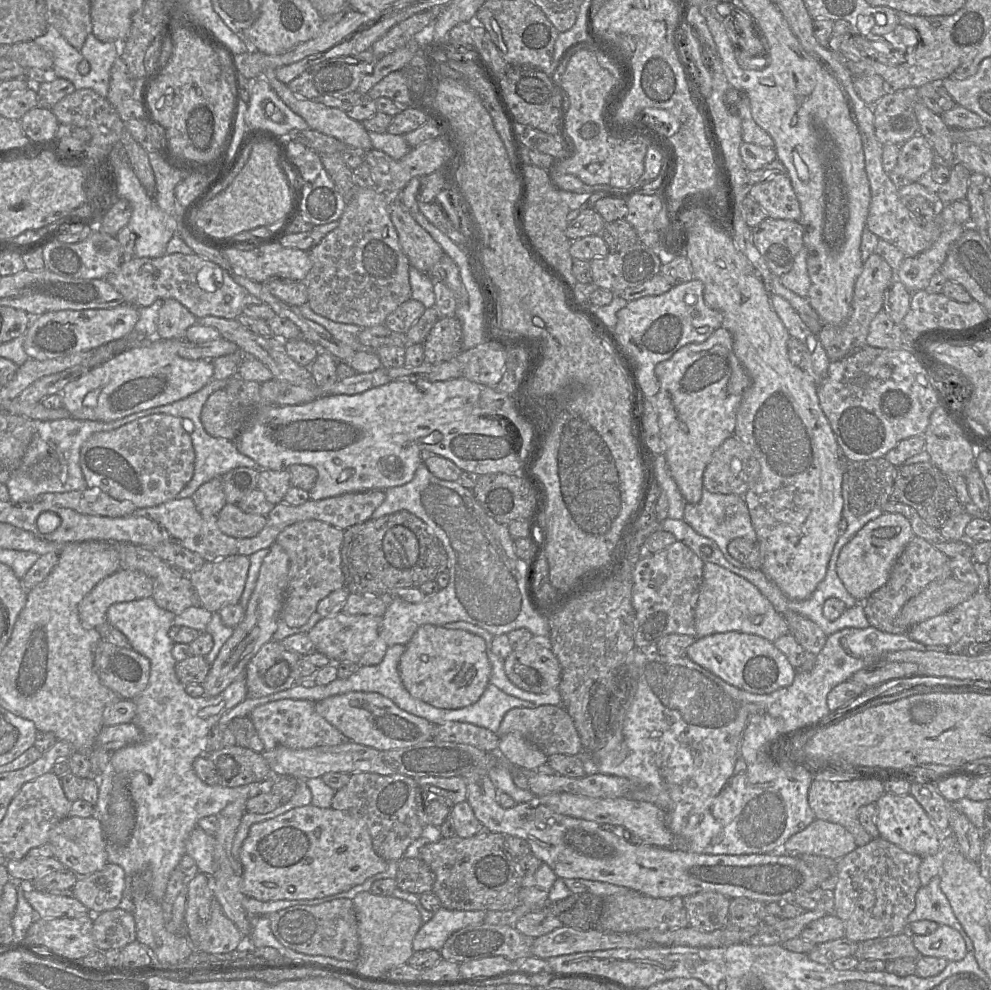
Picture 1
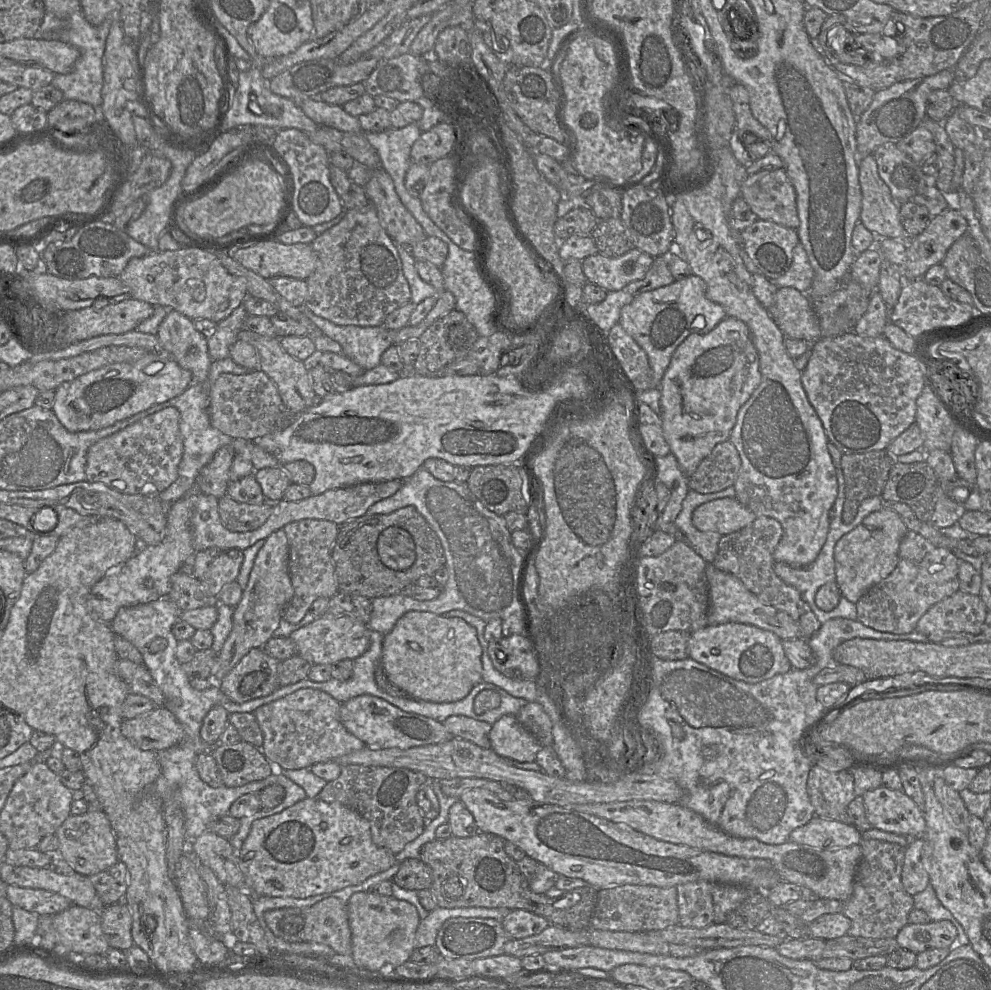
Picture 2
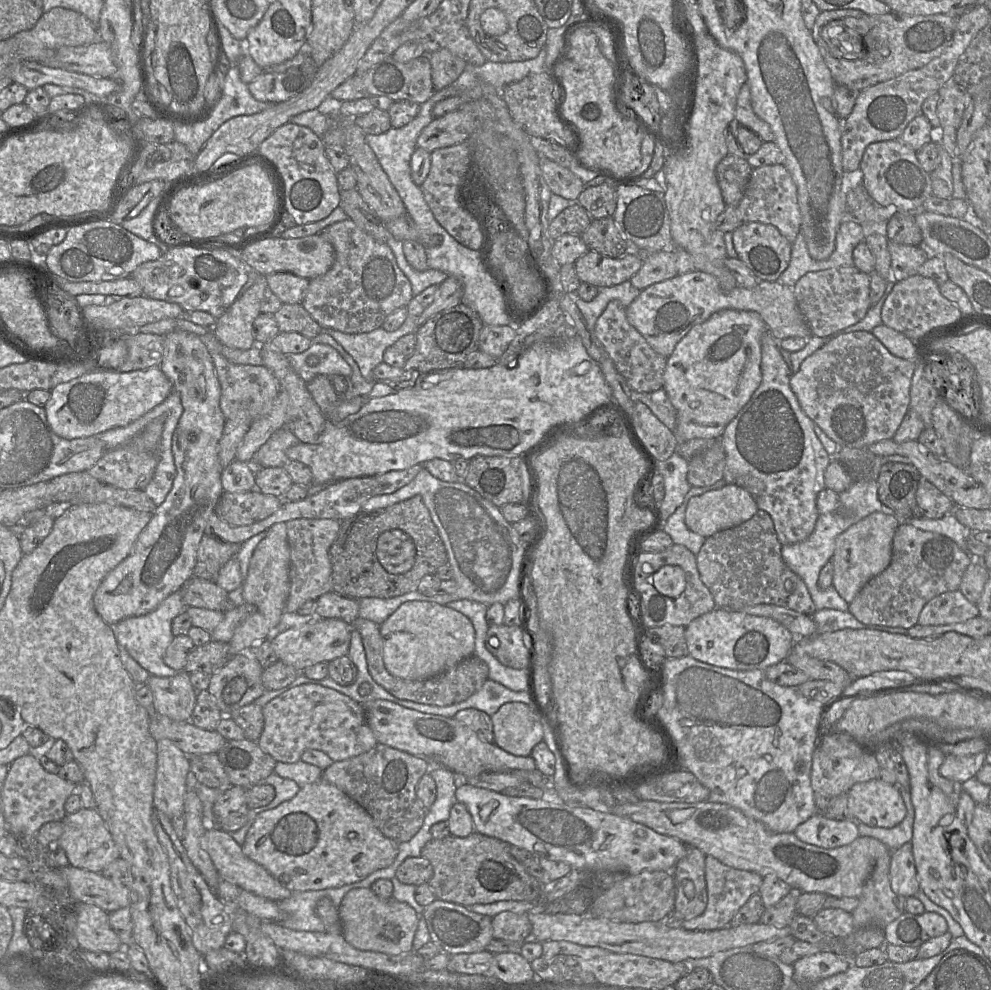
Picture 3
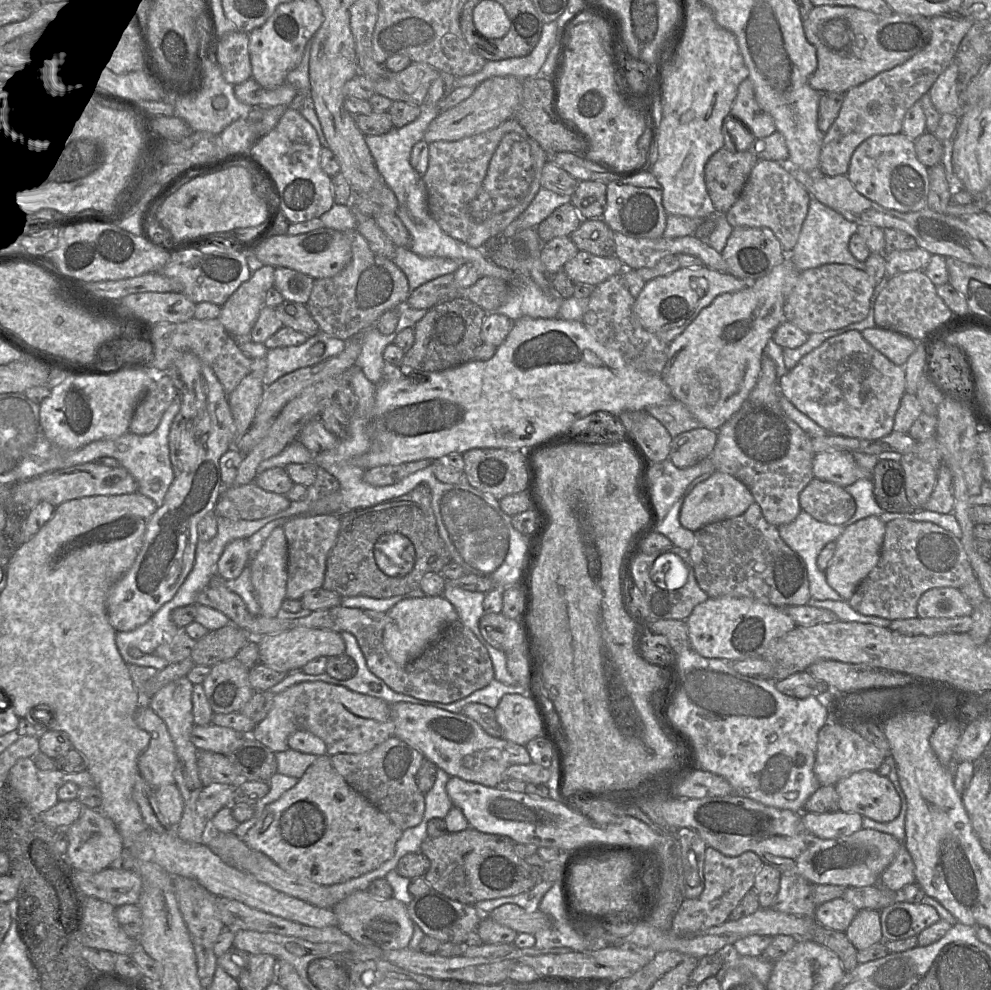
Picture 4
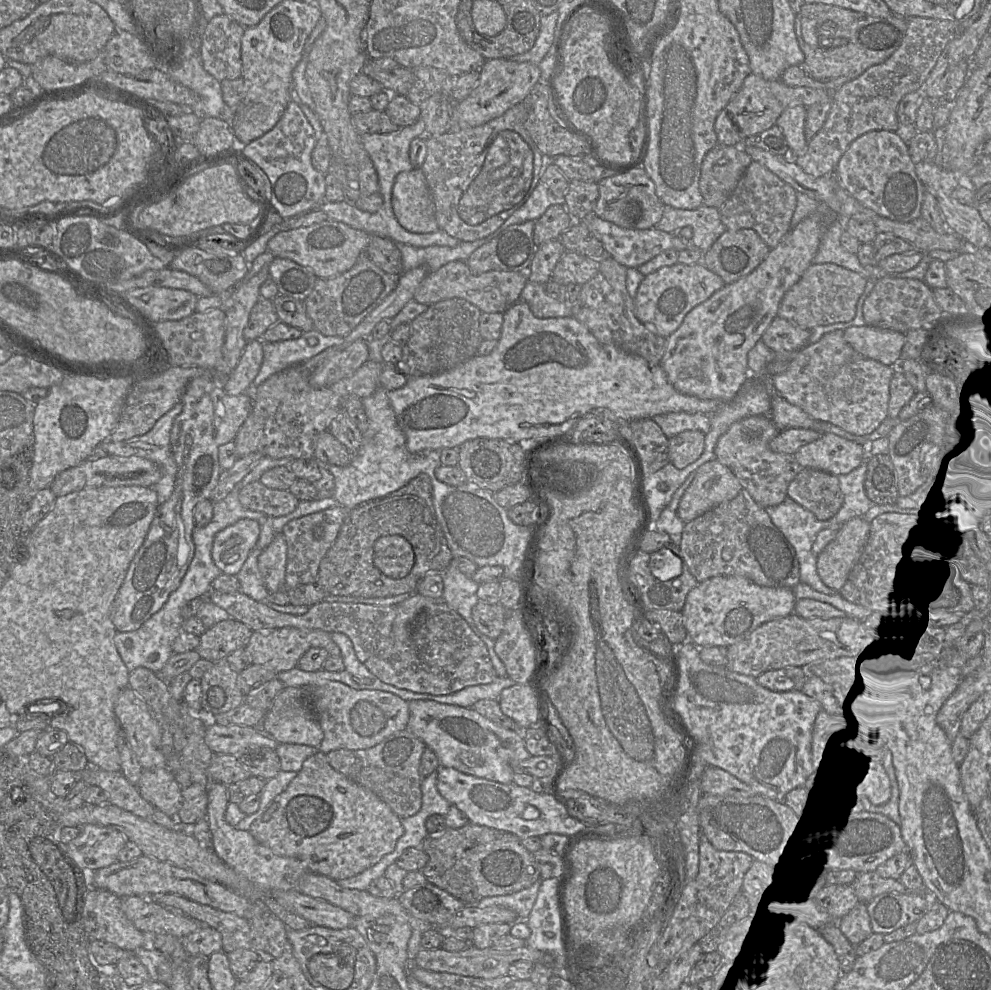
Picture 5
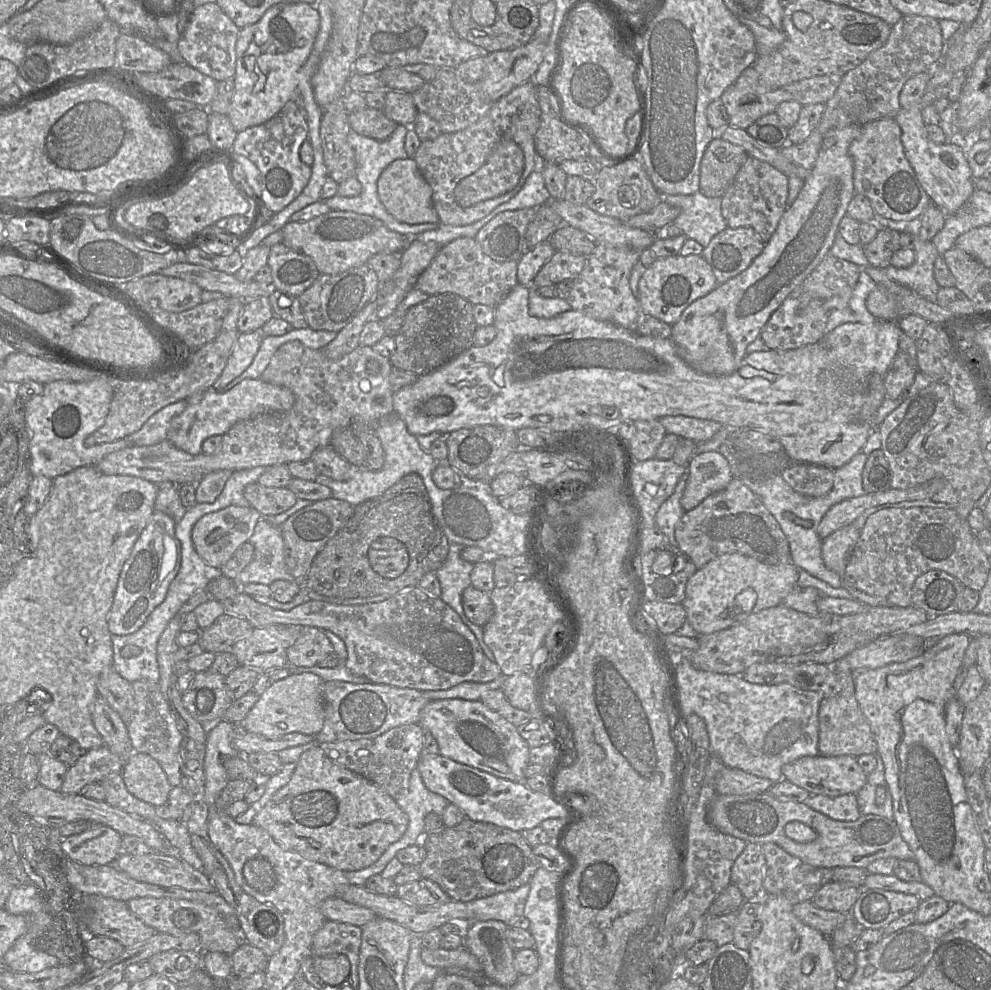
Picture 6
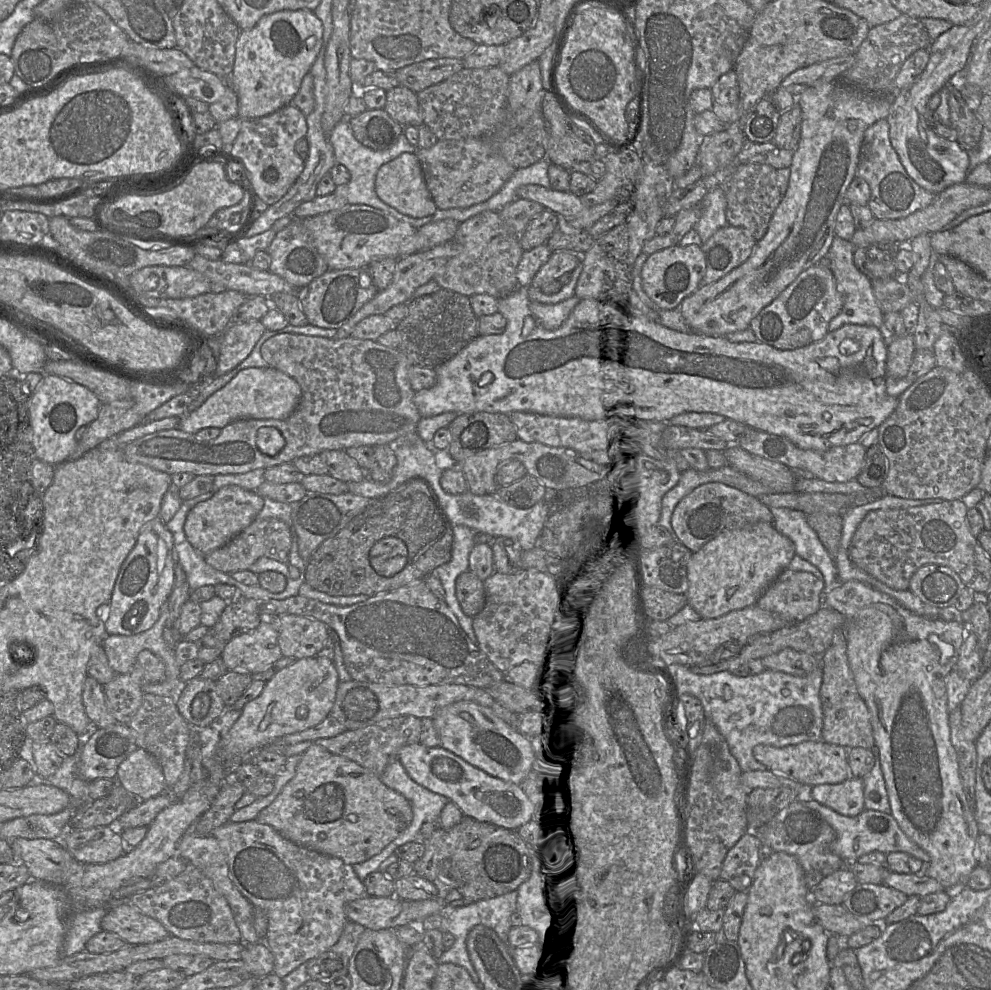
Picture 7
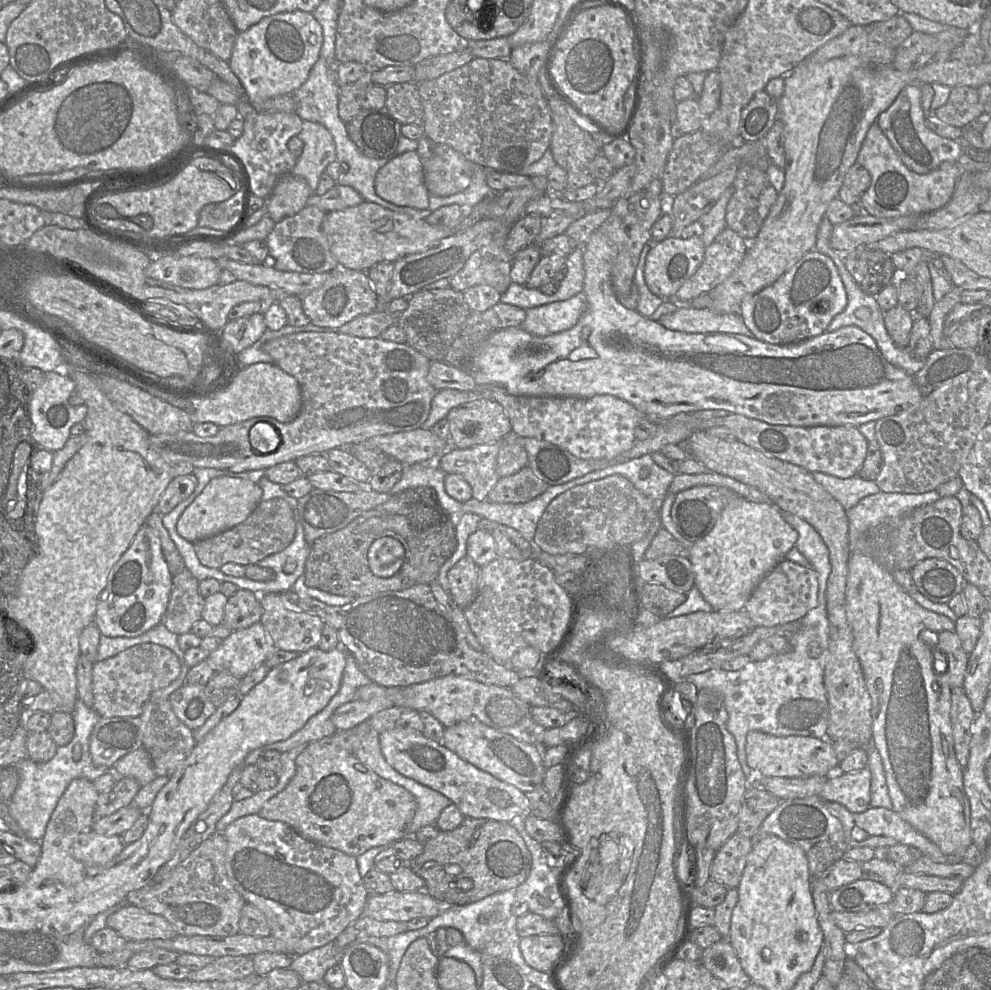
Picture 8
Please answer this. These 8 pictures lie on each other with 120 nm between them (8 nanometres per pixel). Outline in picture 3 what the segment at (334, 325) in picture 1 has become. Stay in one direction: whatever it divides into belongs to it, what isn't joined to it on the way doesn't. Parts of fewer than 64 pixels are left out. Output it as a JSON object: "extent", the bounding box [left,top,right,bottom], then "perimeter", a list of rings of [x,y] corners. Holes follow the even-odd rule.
{"extent":[322,315,418,380],"perimeter":[[[408,315],[399,329],[388,332],[379,327],[371,332],[348,334],[331,328],[322,328],[322,333],[333,337],[350,354],[366,380],[374,380],[373,370],[383,361],[385,350],[402,336],[415,333],[418,317]]]}

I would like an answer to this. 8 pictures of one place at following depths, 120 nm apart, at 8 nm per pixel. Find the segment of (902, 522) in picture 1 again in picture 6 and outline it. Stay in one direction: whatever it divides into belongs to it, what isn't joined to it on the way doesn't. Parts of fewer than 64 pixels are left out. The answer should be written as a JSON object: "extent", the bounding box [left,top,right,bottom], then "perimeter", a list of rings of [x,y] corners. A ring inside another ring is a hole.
{"extent":[822,525,860,580],"perimeter":[[[854,525],[844,526],[822,542],[822,558],[825,566],[837,573],[843,580],[847,561],[860,536]]]}

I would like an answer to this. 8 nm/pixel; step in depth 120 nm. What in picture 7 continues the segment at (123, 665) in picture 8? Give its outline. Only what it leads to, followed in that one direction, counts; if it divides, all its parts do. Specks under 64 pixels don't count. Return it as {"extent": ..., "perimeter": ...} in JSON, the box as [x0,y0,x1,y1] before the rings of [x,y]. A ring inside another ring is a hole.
{"extent":[103,649,165,724],"perimeter":[[[147,649],[142,650],[129,673],[116,674],[110,682],[103,685],[108,711],[117,722],[128,724],[142,703],[143,686],[161,682],[164,678],[165,664],[162,659]]]}

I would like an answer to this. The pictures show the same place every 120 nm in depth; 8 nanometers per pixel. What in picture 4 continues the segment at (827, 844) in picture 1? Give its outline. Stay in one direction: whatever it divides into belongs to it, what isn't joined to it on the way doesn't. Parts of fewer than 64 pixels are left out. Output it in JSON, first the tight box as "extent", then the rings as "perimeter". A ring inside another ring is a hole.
{"extent":[802,810,862,839],"perimeter":[[[841,810],[834,813],[802,811],[802,822],[807,831],[821,839],[849,836],[862,828],[862,816]]]}

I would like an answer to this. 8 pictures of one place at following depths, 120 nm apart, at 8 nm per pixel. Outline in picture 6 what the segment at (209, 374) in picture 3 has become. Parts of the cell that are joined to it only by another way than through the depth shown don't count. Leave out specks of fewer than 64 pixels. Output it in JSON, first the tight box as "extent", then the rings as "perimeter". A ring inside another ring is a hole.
{"extent":[107,379,295,635],"perimeter":[[[244,379],[226,392],[218,392],[212,387],[192,394],[187,398],[186,409],[173,418],[167,440],[175,447],[190,454],[202,453],[205,439],[213,435],[224,435],[239,421],[256,417],[260,414],[289,410],[295,403],[291,390],[272,385],[262,379]],[[154,510],[136,540],[121,570],[108,614],[107,622],[111,634],[127,635],[138,631],[152,611],[165,599],[181,565],[181,543],[175,535],[175,526],[176,522],[171,516]]]}

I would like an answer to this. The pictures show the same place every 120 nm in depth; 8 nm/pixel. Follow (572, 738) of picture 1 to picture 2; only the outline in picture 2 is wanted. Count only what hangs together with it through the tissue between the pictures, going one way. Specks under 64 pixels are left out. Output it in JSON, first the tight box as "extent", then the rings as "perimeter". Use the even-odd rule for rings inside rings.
{"extent":[514,702,553,746],"perimeter":[[[529,702],[514,716],[542,746],[552,746],[553,723],[541,704]]]}

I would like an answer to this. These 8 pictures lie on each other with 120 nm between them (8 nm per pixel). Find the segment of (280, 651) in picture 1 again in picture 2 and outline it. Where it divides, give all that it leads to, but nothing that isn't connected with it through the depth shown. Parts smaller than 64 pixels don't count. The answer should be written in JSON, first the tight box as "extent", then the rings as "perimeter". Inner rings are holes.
{"extent":[216,648,280,704],"perimeter":[[[253,648],[216,684],[228,704],[241,704],[261,698],[280,687],[279,663],[262,648]]]}

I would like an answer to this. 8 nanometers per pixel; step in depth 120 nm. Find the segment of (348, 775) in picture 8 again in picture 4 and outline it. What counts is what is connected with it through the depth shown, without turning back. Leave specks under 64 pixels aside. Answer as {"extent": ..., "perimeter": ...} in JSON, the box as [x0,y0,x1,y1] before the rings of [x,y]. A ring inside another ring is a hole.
{"extent":[242,755,402,886],"perimeter":[[[329,755],[318,756],[297,784],[265,806],[257,822],[242,839],[286,872],[330,886],[366,874],[391,859],[402,830],[365,797],[354,791],[334,770]]]}

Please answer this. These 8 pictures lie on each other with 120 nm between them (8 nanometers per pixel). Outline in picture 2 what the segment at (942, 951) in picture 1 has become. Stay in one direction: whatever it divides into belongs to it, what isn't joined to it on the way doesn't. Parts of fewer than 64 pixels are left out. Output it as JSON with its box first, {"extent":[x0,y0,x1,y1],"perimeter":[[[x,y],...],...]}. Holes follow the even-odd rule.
{"extent":[895,920,957,954],"perimeter":[[[949,920],[907,923],[895,937],[900,948],[916,954],[928,949],[951,949],[956,938],[957,929]]]}

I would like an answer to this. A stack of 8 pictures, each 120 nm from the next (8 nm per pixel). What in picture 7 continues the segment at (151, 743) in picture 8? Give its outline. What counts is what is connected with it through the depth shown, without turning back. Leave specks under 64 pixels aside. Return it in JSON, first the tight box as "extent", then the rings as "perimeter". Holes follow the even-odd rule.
{"extent":[128,693,191,787],"perimeter":[[[144,693],[142,703],[128,726],[134,733],[137,747],[152,754],[161,764],[167,787],[174,786],[184,770],[191,733],[191,726],[177,709],[175,696]]]}

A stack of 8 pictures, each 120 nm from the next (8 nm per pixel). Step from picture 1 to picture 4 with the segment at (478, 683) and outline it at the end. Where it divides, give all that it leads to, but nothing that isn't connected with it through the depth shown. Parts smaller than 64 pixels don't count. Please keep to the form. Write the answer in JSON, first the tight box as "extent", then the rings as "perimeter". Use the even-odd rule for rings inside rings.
{"extent":[383,596,459,665],"perimeter":[[[443,596],[405,599],[396,603],[386,614],[383,646],[390,658],[399,665],[406,665],[419,657],[449,626],[459,620],[456,609]]]}

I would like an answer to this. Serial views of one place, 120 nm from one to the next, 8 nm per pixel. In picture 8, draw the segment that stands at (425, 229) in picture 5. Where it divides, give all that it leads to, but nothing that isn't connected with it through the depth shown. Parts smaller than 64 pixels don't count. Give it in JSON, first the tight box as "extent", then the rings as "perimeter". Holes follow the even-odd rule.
{"extent":[375,151,429,209],"perimeter":[[[416,151],[404,152],[382,166],[375,175],[377,195],[398,206],[417,209],[429,207],[422,160]]]}

